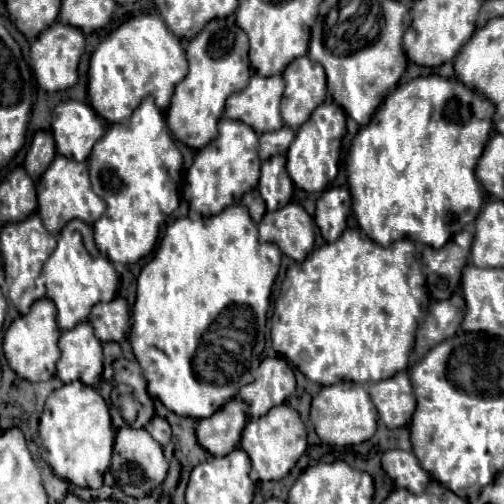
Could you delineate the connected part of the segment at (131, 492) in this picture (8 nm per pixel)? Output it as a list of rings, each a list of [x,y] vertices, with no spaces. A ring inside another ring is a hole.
[[[123,426],[117,430],[117,438],[115,438],[115,446],[113,446],[113,460],[111,460],[109,470],[115,478],[115,482],[121,486],[121,490],[127,496],[133,496],[133,498],[147,496],[151,490],[155,490],[165,480],[167,468],[169,468],[169,462],[163,456],[161,444],[155,442],[145,428]]]

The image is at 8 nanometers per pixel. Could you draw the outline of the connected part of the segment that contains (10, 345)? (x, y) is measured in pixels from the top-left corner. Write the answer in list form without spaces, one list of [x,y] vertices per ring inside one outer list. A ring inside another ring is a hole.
[[[41,298],[31,304],[29,312],[19,316],[17,320],[11,322],[11,326],[5,332],[3,340],[3,350],[9,366],[15,370],[17,376],[29,380],[29,382],[39,382],[39,380],[49,380],[55,376],[55,364],[59,360],[59,326],[55,322],[57,308],[49,298]]]

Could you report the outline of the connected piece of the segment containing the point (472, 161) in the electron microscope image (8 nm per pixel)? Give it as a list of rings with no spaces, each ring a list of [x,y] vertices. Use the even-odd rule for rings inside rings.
[[[437,74],[415,78],[407,84],[399,84],[393,92],[389,92],[387,98],[383,100],[383,104],[377,108],[373,120],[365,128],[359,128],[359,132],[353,136],[351,148],[347,152],[347,182],[349,182],[349,190],[351,190],[354,215],[357,216],[361,230],[371,240],[387,246],[397,238],[397,234],[401,234],[413,242],[421,242],[421,244],[427,244],[431,248],[441,248],[441,246],[445,246],[447,240],[451,240],[457,232],[461,232],[465,228],[465,224],[475,220],[475,216],[479,214],[481,204],[483,204],[483,192],[481,192],[479,182],[475,178],[475,164],[477,164],[477,160],[479,160],[479,156],[481,156],[481,152],[489,140],[489,134],[493,130],[493,122],[491,122],[491,102],[489,102],[489,110],[487,110],[487,100],[483,98],[483,104],[479,106],[479,118],[477,118],[473,112],[473,100],[475,100],[475,90],[463,86],[459,80],[441,78]]]

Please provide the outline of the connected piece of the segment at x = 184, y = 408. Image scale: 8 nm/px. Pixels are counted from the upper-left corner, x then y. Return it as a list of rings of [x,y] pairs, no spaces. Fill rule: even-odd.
[[[239,204],[229,206],[209,218],[179,218],[167,226],[155,258],[141,270],[137,278],[137,300],[131,310],[133,326],[129,334],[133,354],[147,380],[147,390],[153,398],[161,400],[167,410],[179,416],[201,420],[215,414],[227,400],[235,398],[241,386],[251,382],[251,370],[259,366],[265,346],[265,328],[253,326],[267,324],[265,314],[271,304],[271,291],[279,272],[281,257],[282,253],[275,244],[261,244],[257,240],[257,226],[251,220],[247,208]]]

